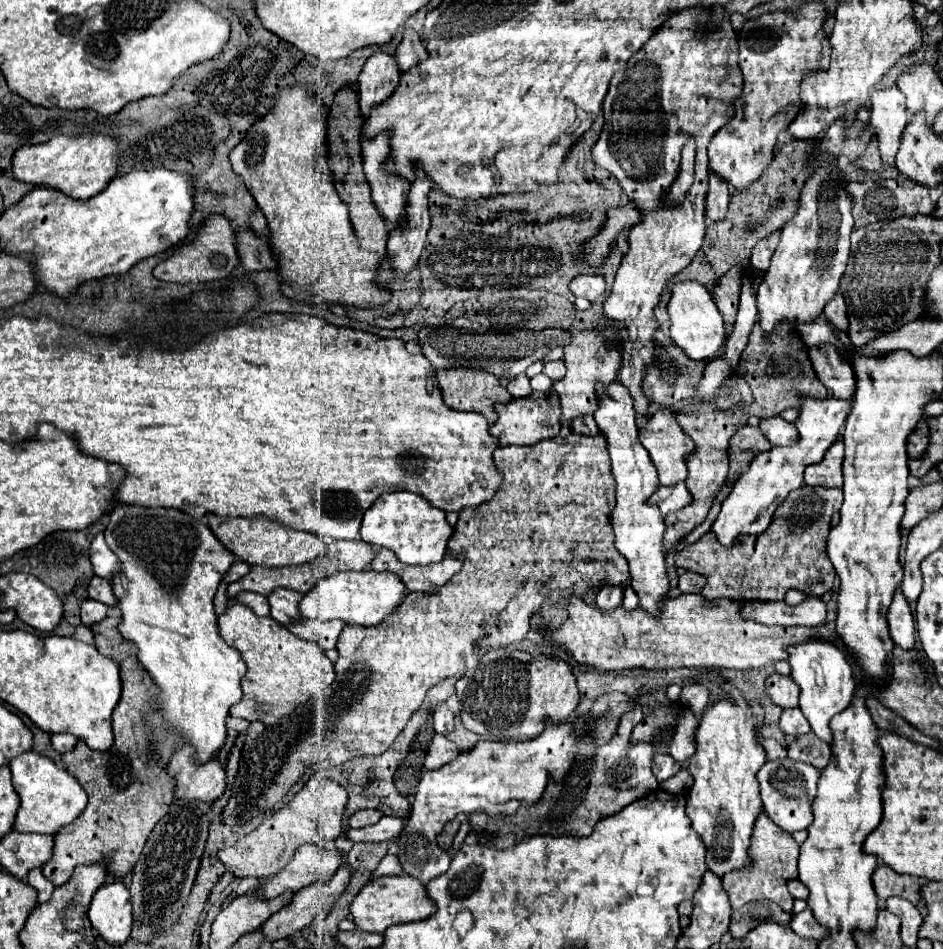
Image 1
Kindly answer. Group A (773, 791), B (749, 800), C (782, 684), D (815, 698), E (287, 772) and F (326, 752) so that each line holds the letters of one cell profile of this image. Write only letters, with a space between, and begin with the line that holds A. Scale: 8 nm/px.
A
B
C
D
E F

